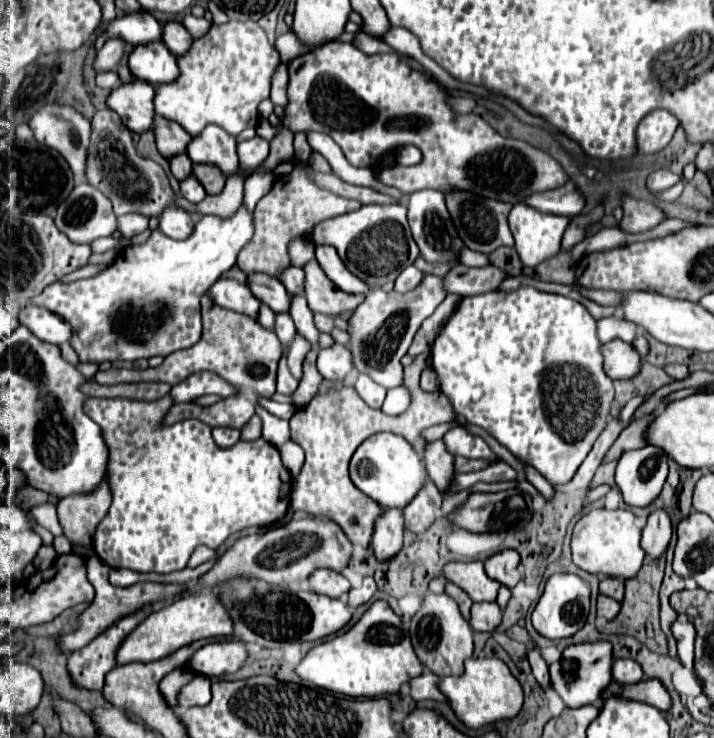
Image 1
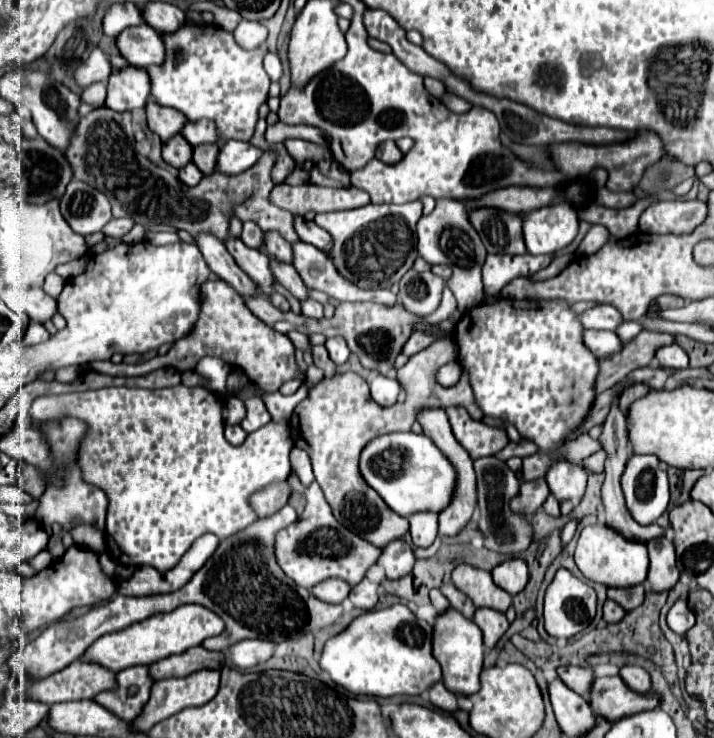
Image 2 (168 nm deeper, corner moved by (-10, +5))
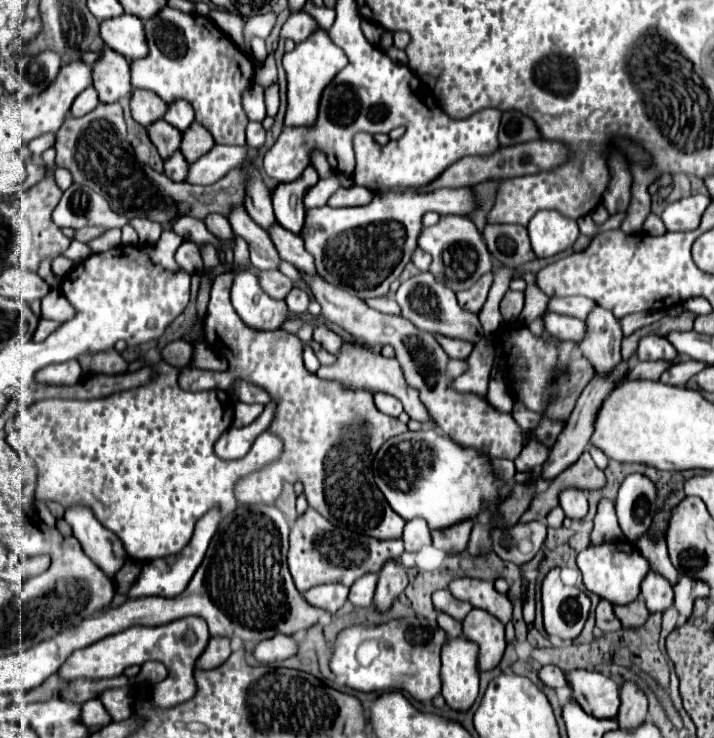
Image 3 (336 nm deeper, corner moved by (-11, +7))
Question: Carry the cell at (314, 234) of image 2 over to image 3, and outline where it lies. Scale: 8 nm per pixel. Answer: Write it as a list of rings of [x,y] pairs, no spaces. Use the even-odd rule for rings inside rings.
[[[308,166],[298,180],[280,182],[272,190],[272,206],[276,212],[276,222],[280,226],[284,226],[286,230],[290,230],[294,234],[300,234],[304,216],[306,216],[306,208],[304,208],[302,200],[304,200],[304,194],[316,182],[318,182],[318,172],[314,170],[314,166]]]

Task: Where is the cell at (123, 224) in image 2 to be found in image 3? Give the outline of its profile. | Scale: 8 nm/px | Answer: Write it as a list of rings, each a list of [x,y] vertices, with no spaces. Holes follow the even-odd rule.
[[[86,226],[86,228],[76,230],[74,240],[78,240],[78,242],[88,242],[88,240],[92,240],[92,238],[100,236],[102,232],[104,232],[104,228],[92,228],[92,226]]]

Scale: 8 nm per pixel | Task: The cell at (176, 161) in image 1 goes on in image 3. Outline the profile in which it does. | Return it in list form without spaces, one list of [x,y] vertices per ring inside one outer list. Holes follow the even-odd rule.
[[[156,120],[150,126],[146,126],[150,142],[158,148],[158,154],[162,158],[168,158],[180,148],[180,130],[172,128],[172,124],[164,120]]]

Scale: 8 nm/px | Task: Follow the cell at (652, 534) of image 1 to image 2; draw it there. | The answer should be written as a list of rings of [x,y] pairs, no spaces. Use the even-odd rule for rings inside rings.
[[[649,540],[649,574],[647,574],[647,588],[651,590],[671,590],[679,580],[679,570],[675,566],[675,544]]]

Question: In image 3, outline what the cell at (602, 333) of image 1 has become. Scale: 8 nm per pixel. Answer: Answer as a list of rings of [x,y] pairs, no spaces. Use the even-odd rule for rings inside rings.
[[[564,296],[564,298],[550,298],[548,302],[548,310],[556,312],[556,314],[564,314],[564,316],[574,316],[584,320],[586,314],[594,308],[596,304],[584,296]]]

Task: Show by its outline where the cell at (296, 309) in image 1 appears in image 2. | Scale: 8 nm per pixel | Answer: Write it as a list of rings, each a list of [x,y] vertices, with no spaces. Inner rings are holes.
[[[271,258],[271,266],[275,266],[275,278],[279,278],[279,284],[287,288],[299,302],[305,302],[309,298],[309,288],[303,284],[301,276],[293,266],[279,266],[275,258]]]

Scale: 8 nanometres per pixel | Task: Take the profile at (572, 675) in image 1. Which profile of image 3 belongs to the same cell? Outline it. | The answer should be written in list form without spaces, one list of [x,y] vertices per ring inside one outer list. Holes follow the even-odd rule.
[[[542,666],[540,670],[538,670],[538,678],[546,684],[546,686],[550,686],[550,688],[562,688],[562,686],[566,686],[566,674],[558,668],[558,666]]]

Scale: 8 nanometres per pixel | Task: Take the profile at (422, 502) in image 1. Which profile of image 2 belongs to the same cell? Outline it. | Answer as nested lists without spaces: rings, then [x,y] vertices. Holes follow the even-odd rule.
[[[415,512],[409,516],[409,532],[413,530],[411,538],[417,546],[431,546],[437,536],[437,512]]]

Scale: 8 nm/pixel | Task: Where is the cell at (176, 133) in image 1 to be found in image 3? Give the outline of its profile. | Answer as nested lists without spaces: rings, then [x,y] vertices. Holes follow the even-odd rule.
[[[138,88],[132,90],[132,96],[130,96],[130,112],[132,112],[132,118],[138,124],[148,126],[154,120],[162,118],[164,116],[164,108],[166,108],[166,104],[154,92],[138,90]]]

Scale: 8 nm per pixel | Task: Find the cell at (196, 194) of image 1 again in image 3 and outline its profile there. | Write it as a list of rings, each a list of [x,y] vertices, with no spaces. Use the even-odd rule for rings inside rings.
[[[174,152],[170,158],[164,160],[164,174],[174,180],[174,182],[182,182],[184,176],[188,172],[188,162],[184,160],[184,156],[180,152]]]

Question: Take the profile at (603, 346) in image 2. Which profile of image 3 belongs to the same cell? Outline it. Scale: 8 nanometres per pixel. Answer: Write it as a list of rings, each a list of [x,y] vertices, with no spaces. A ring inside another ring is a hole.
[[[544,312],[544,332],[548,332],[554,338],[560,340],[574,340],[580,344],[586,332],[586,324],[582,320],[570,318],[570,316],[560,316],[556,312]]]

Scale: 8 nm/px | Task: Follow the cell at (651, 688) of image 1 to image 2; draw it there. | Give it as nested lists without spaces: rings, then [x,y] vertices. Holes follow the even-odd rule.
[[[603,676],[593,682],[591,688],[591,708],[595,714],[613,722],[615,718],[625,718],[639,710],[651,710],[661,704],[657,694],[641,694],[631,690],[621,676]]]

